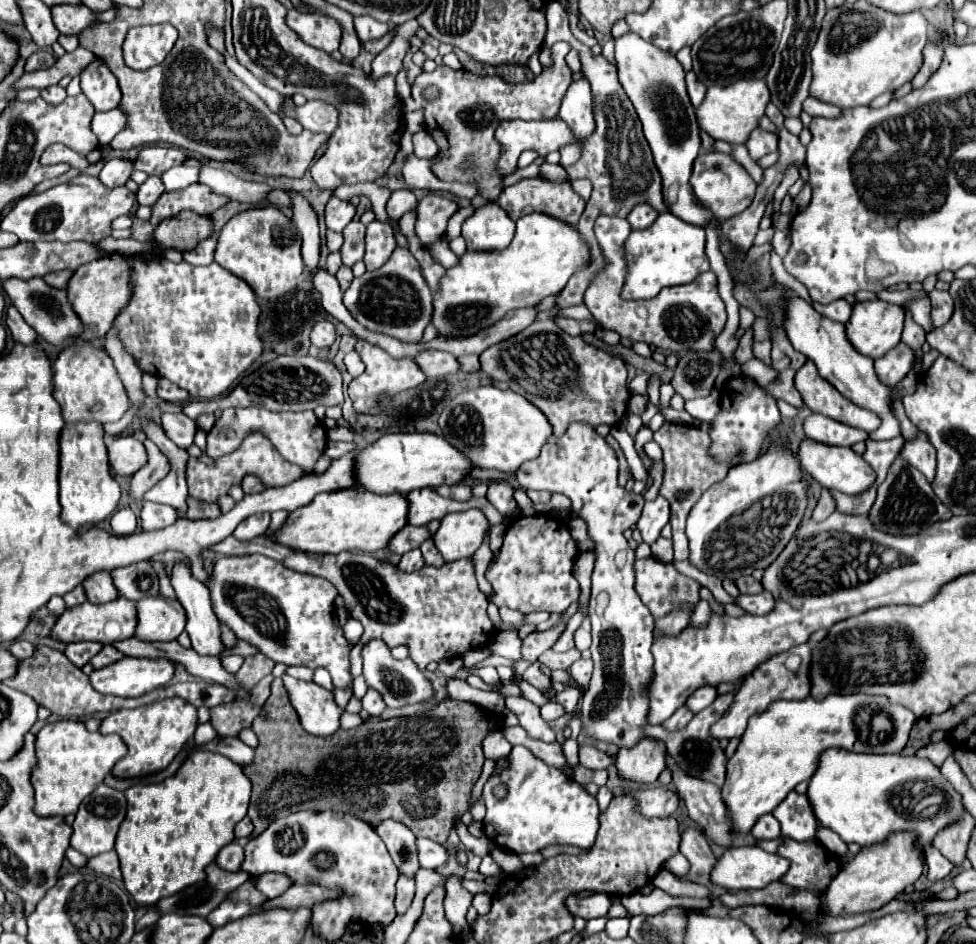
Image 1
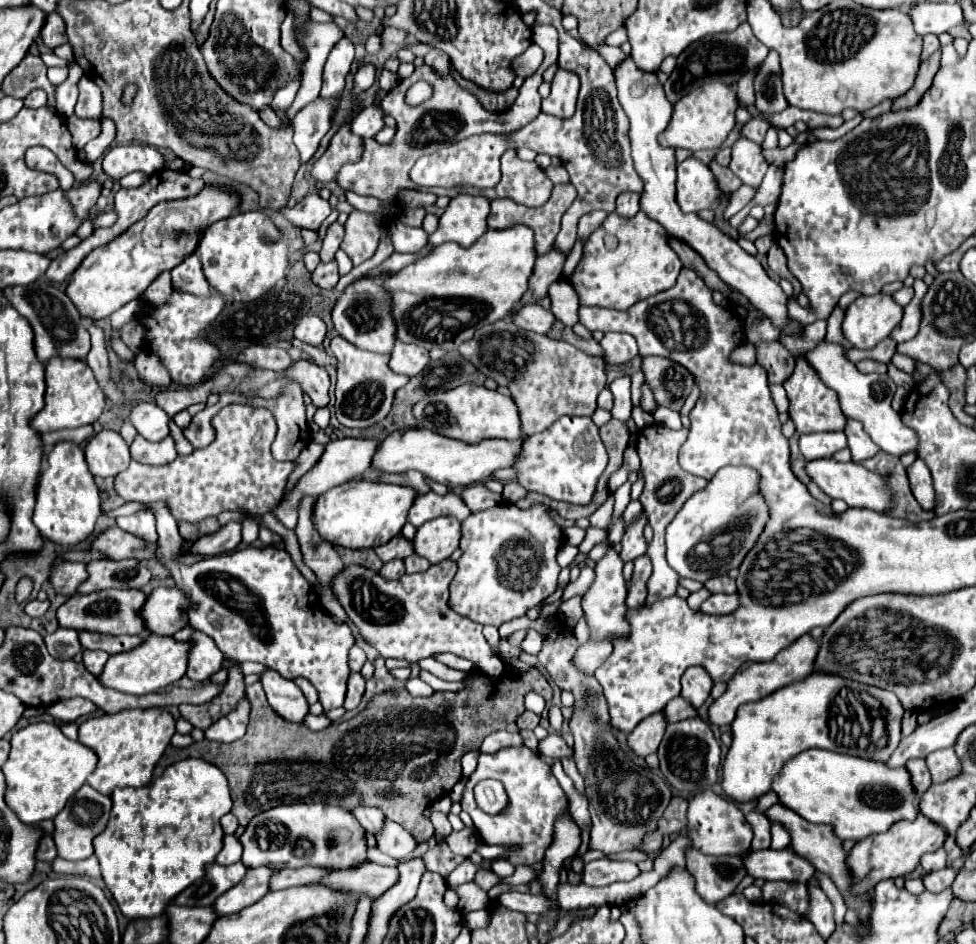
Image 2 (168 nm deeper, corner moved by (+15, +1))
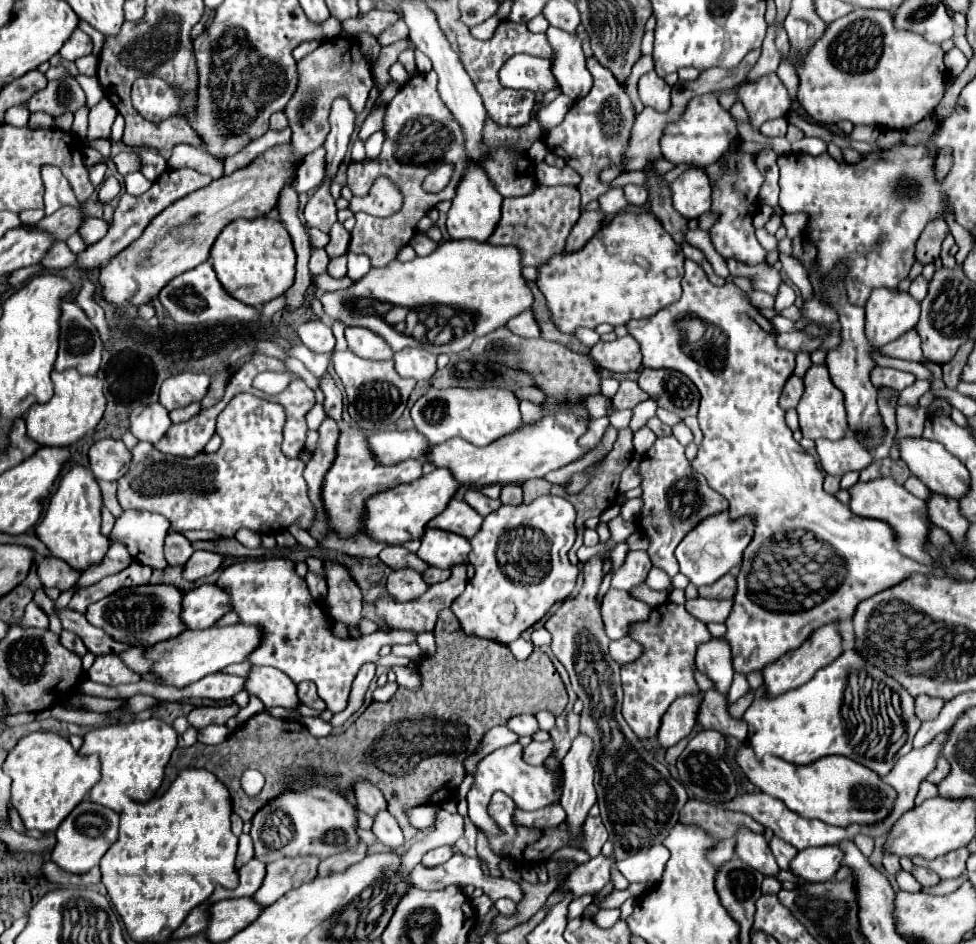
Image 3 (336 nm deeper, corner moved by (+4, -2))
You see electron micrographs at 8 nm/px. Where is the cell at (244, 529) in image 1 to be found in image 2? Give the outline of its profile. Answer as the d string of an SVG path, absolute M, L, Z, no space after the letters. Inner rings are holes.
M229 522L219 532L197 538L197 542L193 542L193 554L191 556L207 558L207 556L225 554L225 552L231 552L233 548L237 548L239 542L241 542L241 524Z

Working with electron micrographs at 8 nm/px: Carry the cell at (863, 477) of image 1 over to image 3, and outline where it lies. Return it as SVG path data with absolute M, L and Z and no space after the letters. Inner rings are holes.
M878 477L872 481L858 481L850 489L850 503L848 507L852 513L860 517L870 517L870 519L880 519L880 521L890 521L892 529L896 529L898 535L898 549L916 561L928 561L928 553L924 553L924 541L928 539L928 515L926 515L926 505L922 499L914 497L910 491L904 489L904 485L896 483L894 477Z

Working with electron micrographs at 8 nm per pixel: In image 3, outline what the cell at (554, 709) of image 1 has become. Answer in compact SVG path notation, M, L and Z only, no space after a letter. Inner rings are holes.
M516 715L508 721L508 727L518 735L534 735L538 731L538 721L534 715Z

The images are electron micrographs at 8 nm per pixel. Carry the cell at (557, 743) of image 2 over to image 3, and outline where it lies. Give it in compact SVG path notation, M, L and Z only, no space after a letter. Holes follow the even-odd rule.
M532 741L528 747L524 747L524 761L528 759L530 765L542 765L552 753L554 753L554 741L546 743Z

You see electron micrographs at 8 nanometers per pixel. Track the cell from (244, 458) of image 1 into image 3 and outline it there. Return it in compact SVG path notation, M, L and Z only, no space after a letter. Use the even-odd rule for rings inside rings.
M242 393L242 395L236 395L228 407L218 415L218 425L216 425L216 433L222 437L222 445L216 453L200 453L196 457L188 457L184 459L184 463L180 463L178 459L180 457L172 457L172 455L166 455L166 453L160 453L156 451L150 443L138 443L134 449L132 449L132 465L128 469L128 473L124 477L118 479L118 503L122 509L142 509L142 511L152 511L152 513L160 513L164 517L170 519L172 523L172 531L188 531L188 529L206 529L206 531L214 531L222 537L234 537L234 533L242 527L246 529L252 529L256 533L270 533L270 535L276 535L280 531L284 531L288 525L292 523L300 523L300 527L308 529L308 525L312 523L312 517L314 517L314 509L312 509L312 503L308 501L308 487L306 487L306 481L302 477L302 471L304 471L304 461L300 459L288 459L280 445L282 445L282 429L284 429L284 421L286 421L286 413L284 413L284 407L280 403L274 403L274 401L268 401L268 399L262 399L262 397L256 397L256 395L248 395L248 393ZM208 465L210 467L210 475L208 479L196 479L196 469Z

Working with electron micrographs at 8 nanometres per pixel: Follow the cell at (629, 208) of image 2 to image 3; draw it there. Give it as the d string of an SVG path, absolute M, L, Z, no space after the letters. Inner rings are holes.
M626 185L624 195L626 195L626 201L632 205L644 205L648 199L646 187L638 187L638 185Z

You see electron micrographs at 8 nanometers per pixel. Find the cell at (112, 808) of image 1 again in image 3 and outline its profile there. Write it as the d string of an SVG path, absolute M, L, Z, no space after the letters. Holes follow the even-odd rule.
M86 797L82 803L74 807L74 811L60 823L56 829L56 847L52 849L52 861L58 863L62 869L68 869L70 873L86 873L92 867L96 867L102 859L102 855L108 851L108 847L118 837L118 819L120 815L114 809L108 809L104 805L98 805Z

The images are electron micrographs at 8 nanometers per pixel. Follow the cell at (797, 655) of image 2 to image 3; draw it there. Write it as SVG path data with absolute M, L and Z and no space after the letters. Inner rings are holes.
M824 625L820 629L816 629L816 633L812 633L812 637L808 637L808 641L804 641L804 645L800 649L794 649L792 653L786 653L784 657L780 657L780 661L774 661L772 665L766 665L762 669L762 677L764 677L764 689L766 689L766 697L778 697L790 689L796 689L800 685L804 685L808 679L812 679L812 673L816 673L816 669L826 667L828 663L832 663L836 657L842 655L842 643L840 643L840 633L838 633L838 625Z

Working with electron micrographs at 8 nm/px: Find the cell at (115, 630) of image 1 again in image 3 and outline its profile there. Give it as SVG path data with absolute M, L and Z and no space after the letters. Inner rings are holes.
M172 585L128 587L92 603L86 611L86 619L94 627L104 629L116 641L130 645L154 645L156 641L176 637L176 633L184 631L184 625L180 625L180 601L182 591Z

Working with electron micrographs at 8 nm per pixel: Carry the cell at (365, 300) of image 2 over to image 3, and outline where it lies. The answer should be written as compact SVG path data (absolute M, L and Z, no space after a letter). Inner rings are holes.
M346 327L348 349L362 359L392 359L392 347L374 331L366 327Z

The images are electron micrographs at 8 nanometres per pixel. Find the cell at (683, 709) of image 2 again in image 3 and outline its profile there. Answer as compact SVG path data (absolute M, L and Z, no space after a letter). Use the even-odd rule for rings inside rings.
M716 691L704 693L704 699L702 699L700 711L698 711L698 725L702 725L702 729L714 729L714 731L732 735L740 743L744 743L744 739L746 739L744 721L736 721L730 717L726 697L720 697L720 693L716 693Z

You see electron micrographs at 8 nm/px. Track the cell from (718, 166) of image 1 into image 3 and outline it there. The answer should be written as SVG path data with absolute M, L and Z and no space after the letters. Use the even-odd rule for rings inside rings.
M704 169L684 171L672 185L672 203L686 219L700 217L712 207L712 187Z

